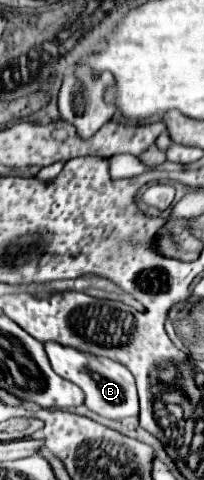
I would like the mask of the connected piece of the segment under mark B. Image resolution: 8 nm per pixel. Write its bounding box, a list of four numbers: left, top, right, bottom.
[45,342,139,418]

